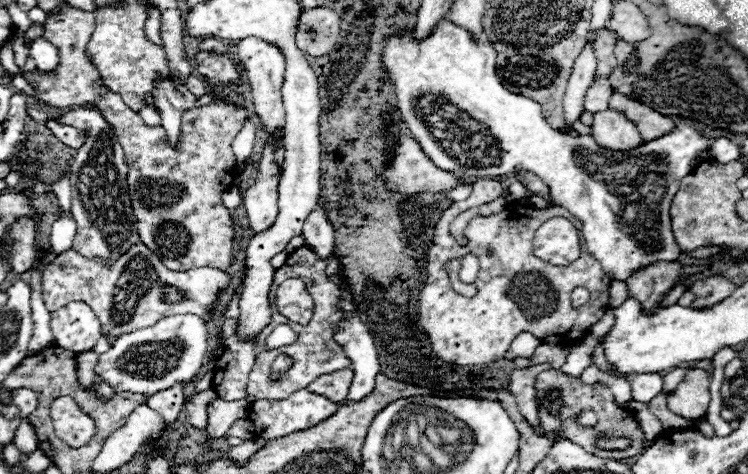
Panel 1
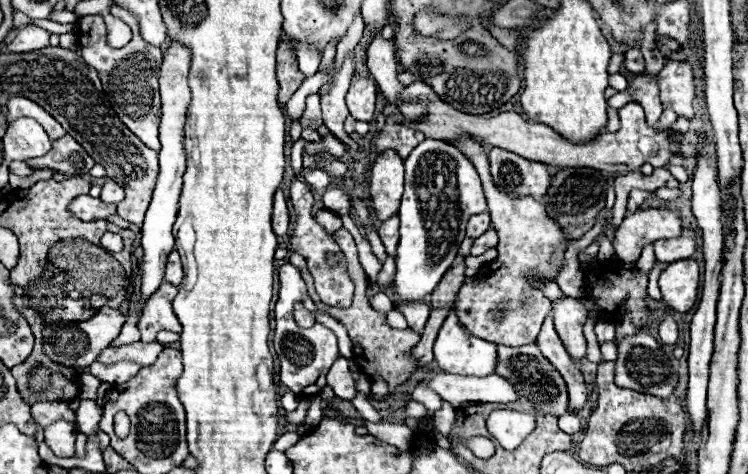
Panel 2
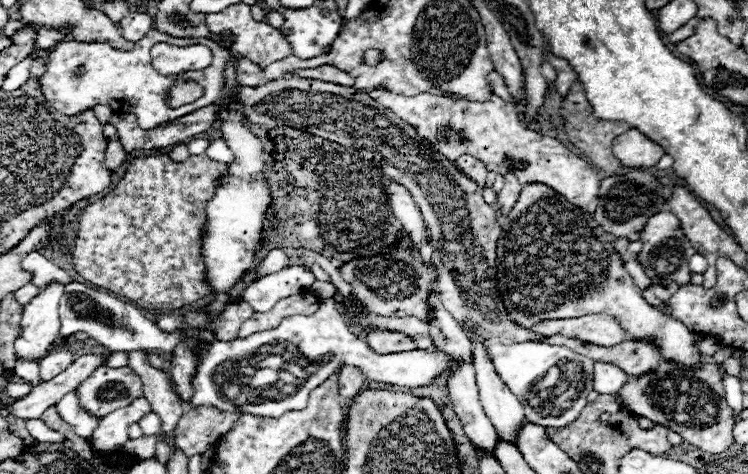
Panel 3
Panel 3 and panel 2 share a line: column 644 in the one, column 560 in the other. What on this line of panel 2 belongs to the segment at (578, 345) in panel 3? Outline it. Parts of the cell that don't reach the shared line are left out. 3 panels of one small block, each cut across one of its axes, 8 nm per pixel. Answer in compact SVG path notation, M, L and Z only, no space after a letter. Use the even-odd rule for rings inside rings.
M552 312L546 316L540 336L536 340L538 348L542 350L542 354L556 366L556 370L564 376L566 384L568 384L568 394L570 394L570 408L572 410L582 410L586 404L586 384L584 378L578 370L578 366L572 362L572 358L568 356L564 344L560 342L556 330L554 330L554 322L552 322Z

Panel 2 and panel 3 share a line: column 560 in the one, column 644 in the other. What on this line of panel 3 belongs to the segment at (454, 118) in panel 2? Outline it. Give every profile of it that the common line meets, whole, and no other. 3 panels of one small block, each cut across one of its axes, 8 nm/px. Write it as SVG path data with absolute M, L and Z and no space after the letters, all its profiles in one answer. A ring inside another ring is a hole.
M628 130L620 134L612 144L614 156L620 160L622 166L640 168L640 166L654 166L666 152L662 146L650 142L642 132Z

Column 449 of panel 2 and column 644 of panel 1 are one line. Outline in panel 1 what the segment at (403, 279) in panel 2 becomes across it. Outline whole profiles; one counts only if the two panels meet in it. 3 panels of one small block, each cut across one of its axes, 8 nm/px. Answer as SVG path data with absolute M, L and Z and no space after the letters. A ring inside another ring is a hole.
M442 18L432 34L416 40L412 32L388 34L384 40L382 64L396 90L400 118L420 144L422 152L446 172L470 176L504 176L514 170L530 170L550 188L550 202L544 198L530 200L536 208L562 206L570 210L582 224L582 236L588 252L602 264L602 270L612 280L628 280L638 268L654 262L674 262L680 258L670 220L670 202L680 188L680 180L688 176L694 162L710 158L710 140L688 122L676 122L674 130L658 140L644 142L632 152L614 152L596 144L592 136L568 136L552 130L540 112L540 104L502 88L496 76L496 50L492 44L482 44L472 34L448 18Z

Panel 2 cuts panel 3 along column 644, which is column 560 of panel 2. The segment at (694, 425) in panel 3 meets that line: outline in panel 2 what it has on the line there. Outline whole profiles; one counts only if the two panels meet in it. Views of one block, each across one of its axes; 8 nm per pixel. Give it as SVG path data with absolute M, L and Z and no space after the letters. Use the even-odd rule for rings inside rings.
M526 344L526 346L496 346L500 356L496 362L496 374L504 376L506 380L512 380L512 384L516 384L516 392L520 392L522 398L528 398L534 404L534 414L548 414L548 416L564 416L568 412L568 392L566 392L566 384L560 376L560 372L556 372L556 368L542 356L542 352L538 350L536 344Z

